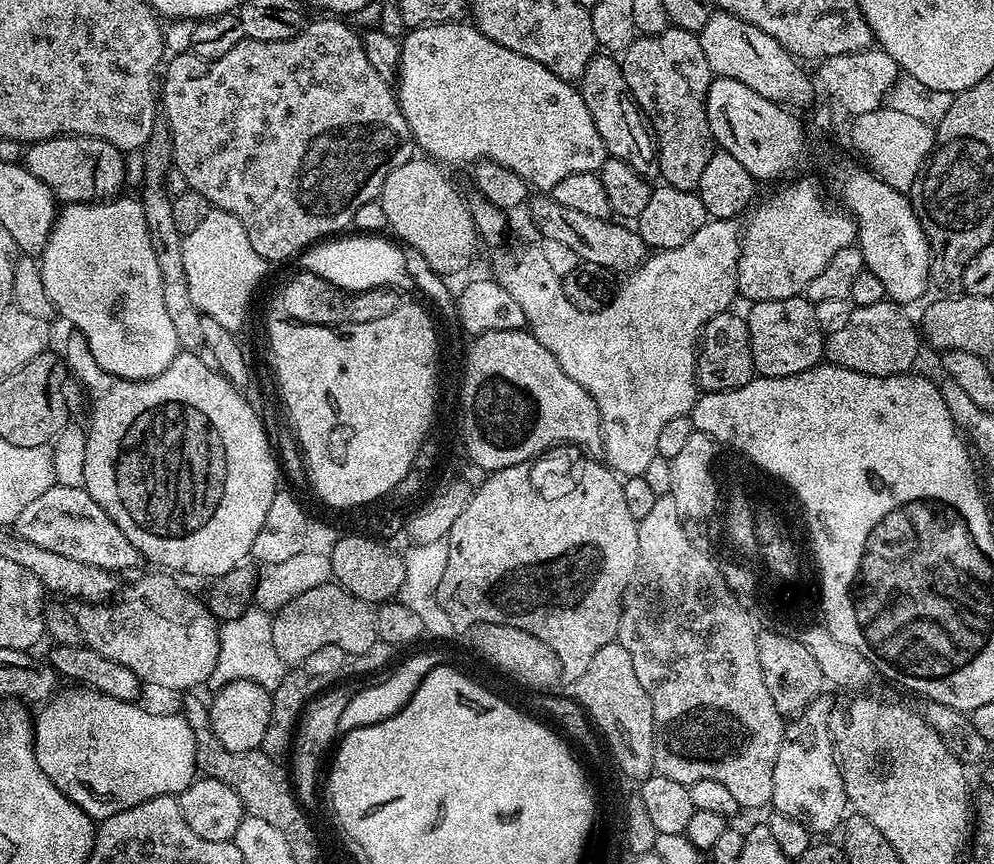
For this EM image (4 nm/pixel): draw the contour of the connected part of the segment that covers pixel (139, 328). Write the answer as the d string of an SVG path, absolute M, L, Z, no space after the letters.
M121 195L111 202L97 202L94 204L64 204L59 209L56 223L52 225L52 233L48 236L48 242L38 260L40 277L46 286L46 294L50 294L50 302L57 313L60 312L77 328L79 335L88 342L88 349L94 354L94 362L102 366L110 375L123 380L149 380L166 366L170 366L172 359L178 355L180 343L174 334L174 325L170 323L170 313L166 310L166 301L162 298L162 270L158 270L158 258L156 257L156 245L152 243L152 235L146 226L146 214L143 203L139 199L131 200L130 197Z

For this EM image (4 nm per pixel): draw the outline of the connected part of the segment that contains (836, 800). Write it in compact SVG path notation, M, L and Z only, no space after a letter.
M817 698L804 709L803 712L791 717L787 721L786 727L784 729L784 737L782 742L778 746L776 751L776 761L774 762L774 790L772 791L772 802L771 807L775 809L777 813L781 816L787 816L791 820L796 820L798 823L804 824L805 828L812 834L817 834L817 832L828 832L832 827L839 825L841 821L845 819L846 811L849 807L849 802L847 796L844 795L844 783L842 782L842 774L840 773L840 765L836 758L836 745L834 743L834 728L833 725L828 725L828 719L832 716L832 704L825 698Z

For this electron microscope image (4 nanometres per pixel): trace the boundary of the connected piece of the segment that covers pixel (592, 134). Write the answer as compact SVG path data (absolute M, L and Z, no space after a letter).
M468 22L413 28L407 35L408 37L405 40L403 38L400 44L398 76L402 78L403 89L399 89L398 99L402 114L412 131L412 139L415 140L416 147L421 153L427 154L436 162L444 162L446 158L468 160L467 162L483 159L493 160L510 170L514 170L514 174L521 176L525 184L536 190L551 190L554 186L558 186L558 182L562 182L562 178L566 178L570 174L599 173L600 167L604 165L606 159L604 143L594 126L594 118L590 118L590 110L586 110L586 102L569 81L558 78L550 70L546 70L546 66L542 66L522 54L514 54L514 50L506 50L506 46L498 46L498 42L486 38L486 34L482 34Z

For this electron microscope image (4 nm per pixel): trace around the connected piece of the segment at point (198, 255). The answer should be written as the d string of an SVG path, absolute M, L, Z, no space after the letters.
M219 210L208 213L193 226L181 239L180 249L186 270L186 282L190 298L201 314L214 318L218 326L236 332L243 329L244 319L248 316L248 303L252 300L252 291L260 284L264 276L266 261L250 246L250 238L234 218Z

